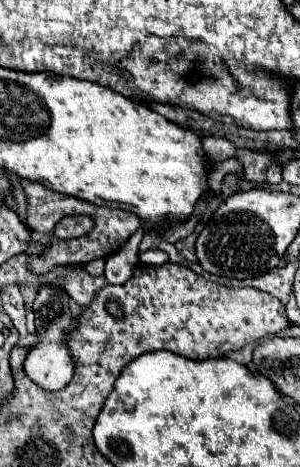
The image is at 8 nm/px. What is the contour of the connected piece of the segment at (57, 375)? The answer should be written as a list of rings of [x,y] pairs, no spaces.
[[[43,284],[37,290],[35,302],[33,302],[33,312],[35,312],[35,324],[39,332],[39,342],[35,348],[27,354],[25,360],[25,374],[37,382],[43,390],[61,390],[63,386],[69,384],[69,378],[73,376],[73,360],[67,352],[65,344],[65,334],[67,328],[71,326],[71,312],[69,312],[69,296],[61,286],[55,284]]]

